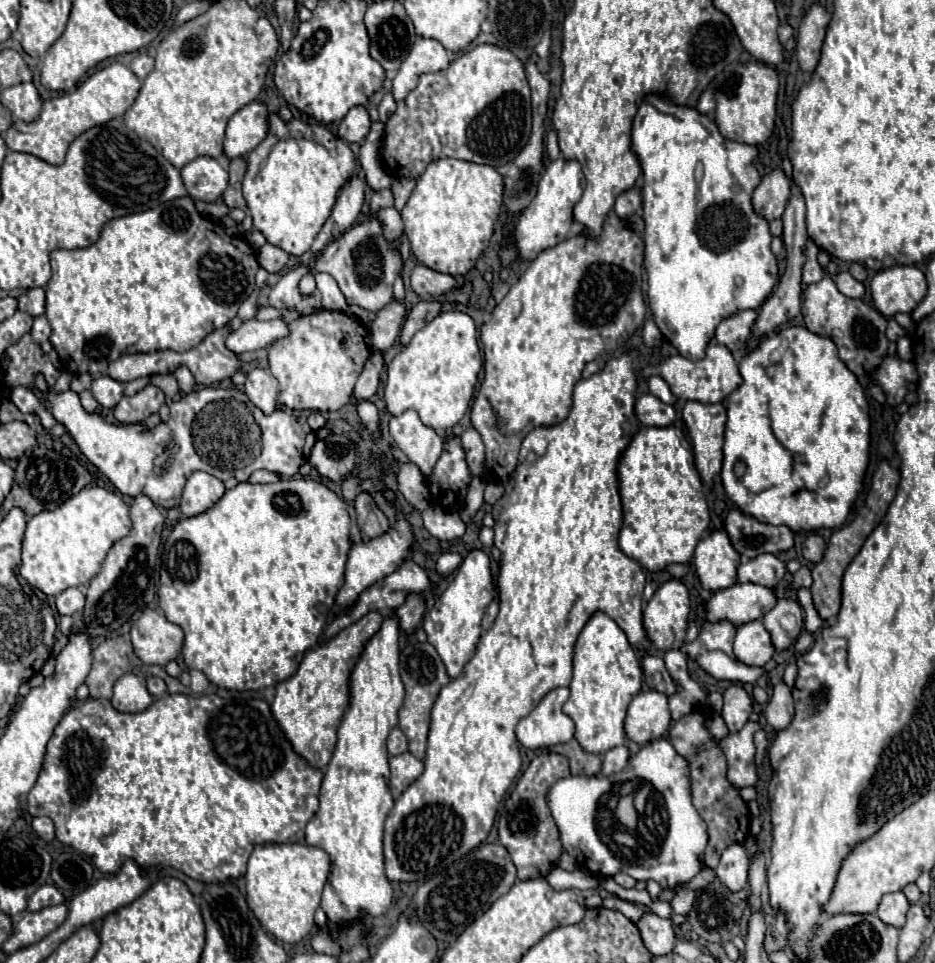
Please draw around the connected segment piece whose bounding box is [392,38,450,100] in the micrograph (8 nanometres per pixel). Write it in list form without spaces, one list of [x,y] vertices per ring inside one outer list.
[[[418,38],[394,78],[394,88],[392,88],[394,98],[402,100],[410,90],[414,90],[420,74],[444,70],[448,64],[450,64],[448,52],[438,40]]]

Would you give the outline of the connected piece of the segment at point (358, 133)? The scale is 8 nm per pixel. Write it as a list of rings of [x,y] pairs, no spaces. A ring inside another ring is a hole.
[[[354,106],[338,128],[338,136],[346,142],[362,142],[370,130],[370,114],[364,106]]]

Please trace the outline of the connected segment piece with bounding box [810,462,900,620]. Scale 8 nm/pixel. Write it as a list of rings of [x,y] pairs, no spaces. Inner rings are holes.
[[[882,462],[878,466],[878,470],[874,472],[874,476],[872,476],[872,486],[870,486],[870,492],[866,494],[864,506],[858,510],[858,514],[854,516],[852,522],[848,522],[846,526],[842,526],[840,530],[836,530],[830,536],[830,542],[828,542],[828,548],[826,548],[822,560],[818,564],[814,564],[814,568],[812,568],[814,582],[812,582],[810,592],[812,592],[814,608],[818,610],[818,614],[820,614],[822,620],[830,620],[830,618],[834,618],[838,614],[838,610],[840,610],[840,584],[842,584],[842,574],[844,574],[846,566],[852,562],[852,558],[858,554],[858,550],[862,548],[862,544],[868,538],[868,534],[886,516],[886,510],[888,510],[890,502],[896,496],[898,482],[900,482],[900,472],[896,468],[892,468],[888,462]]]

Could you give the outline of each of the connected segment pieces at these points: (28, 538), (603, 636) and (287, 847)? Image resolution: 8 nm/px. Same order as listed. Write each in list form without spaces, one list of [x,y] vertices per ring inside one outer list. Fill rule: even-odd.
[[[86,486],[56,510],[42,510],[28,520],[18,572],[46,596],[88,584],[98,574],[110,546],[130,532],[130,524],[128,504],[116,492]]]
[[[596,612],[574,646],[574,678],[570,682],[570,698],[562,710],[576,724],[574,738],[586,752],[604,754],[626,742],[624,720],[630,700],[642,688],[642,668],[636,650],[630,646],[620,626],[602,612]]]
[[[264,844],[256,846],[246,872],[246,902],[260,924],[278,940],[300,942],[314,926],[314,912],[320,906],[322,888],[330,874],[330,856],[308,844]]]

